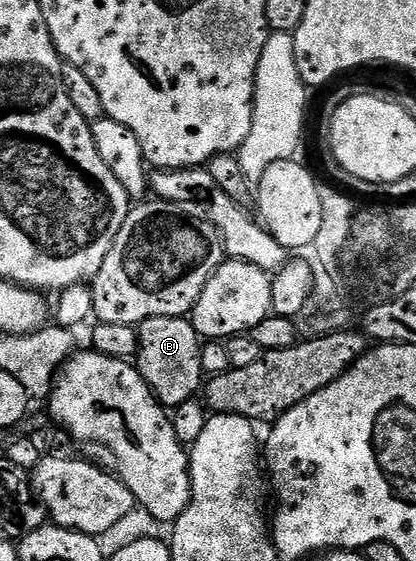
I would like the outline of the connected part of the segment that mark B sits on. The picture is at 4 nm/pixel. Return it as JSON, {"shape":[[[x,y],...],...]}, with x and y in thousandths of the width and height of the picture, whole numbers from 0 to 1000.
{"shape":[[[377,563],[349,570],[329,586],[329,651],[380,715],[406,731],[462,715],[471,704],[466,701],[490,686],[493,668],[483,656],[483,604],[457,565]]]}

